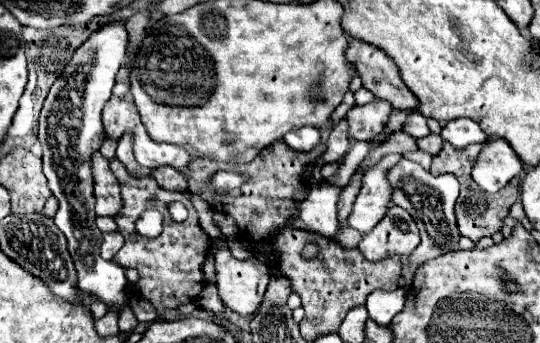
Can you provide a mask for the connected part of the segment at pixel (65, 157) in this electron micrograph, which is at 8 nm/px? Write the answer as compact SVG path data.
M112 22L94 32L72 56L62 76L50 88L50 94L40 112L38 140L44 148L44 176L52 194L58 200L58 212L54 224L68 240L68 252L78 272L78 288L98 296L108 306L126 304L126 270L118 264L106 262L100 256L102 232L96 226L94 214L94 176L92 154L100 150L104 142L104 130L100 124L102 106L112 96L114 76L120 70L128 46L128 32L122 22Z

